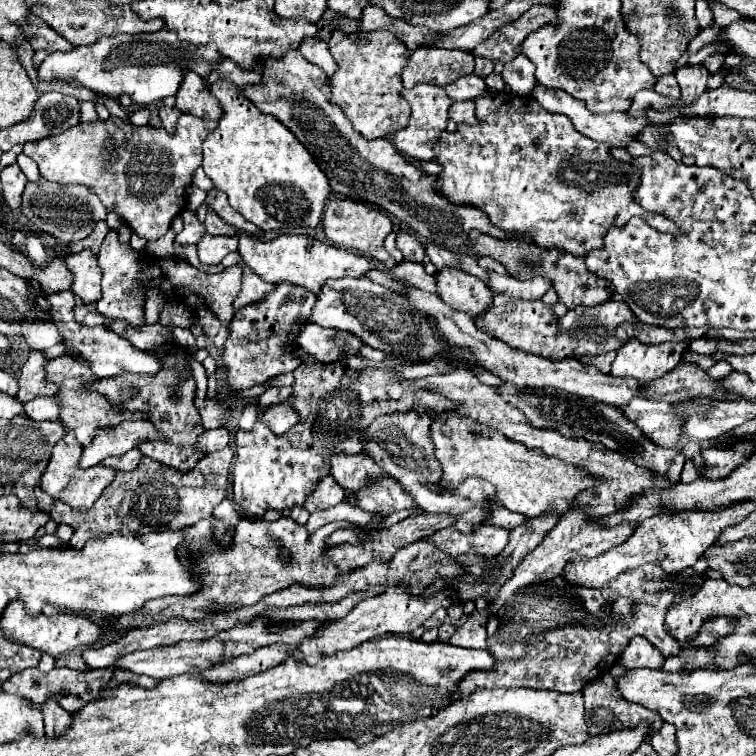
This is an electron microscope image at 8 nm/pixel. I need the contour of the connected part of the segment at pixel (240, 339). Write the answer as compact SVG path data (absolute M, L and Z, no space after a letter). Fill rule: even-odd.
M280 283L260 303L240 309L230 321L230 335L224 343L224 383L232 389L250 389L268 381L270 377L294 371L300 365L300 357L296 355L300 349L296 341L300 329L294 333L294 323L308 321L314 303L316 295L312 295L308 289L292 283Z

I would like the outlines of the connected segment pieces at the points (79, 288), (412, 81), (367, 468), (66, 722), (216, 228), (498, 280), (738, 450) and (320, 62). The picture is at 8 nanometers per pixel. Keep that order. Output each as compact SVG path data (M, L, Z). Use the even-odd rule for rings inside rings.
M82 251L82 253L72 253L66 257L68 269L74 273L74 285L72 291L74 295L82 297L84 303L88 301L98 301L100 299L100 265L96 263L94 251Z
M438 47L418 49L410 55L404 67L404 87L414 87L416 83L428 83L444 87L454 83L460 75L470 75L474 71L474 55L468 51L444 51Z
M334 455L330 463L330 475L336 477L346 491L358 491L368 479L384 477L382 469L370 461L368 455Z
M50 696L48 701L41 705L44 718L44 730L48 737L60 737L60 733L66 733L70 726L71 714L62 709L55 697Z
M208 209L208 215L206 215L204 225L206 225L206 231L208 231L210 235L236 235L236 233L238 233L238 231L232 229L226 221L222 221L212 209Z
M488 271L488 277L490 277L490 289L494 293L506 293L512 297L528 299L528 301L542 299L542 295L552 287L552 283L540 275L530 279L516 279L516 277L504 277L504 275Z
M741 440L729 447L708 447L702 451L706 473L704 479L728 477L742 461L746 461L754 450L752 440Z
M306 39L306 41L300 45L298 51L302 53L304 59L308 59L308 61L314 63L314 65L318 65L328 77L334 75L334 71L336 71L336 61L334 61L332 55L330 55L328 41L324 41L324 39Z

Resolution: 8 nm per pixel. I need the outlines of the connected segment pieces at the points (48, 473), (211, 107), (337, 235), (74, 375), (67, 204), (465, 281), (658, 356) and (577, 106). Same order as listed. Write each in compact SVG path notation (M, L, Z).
M66 429L64 439L60 439L60 443L56 443L56 447L52 449L52 457L40 479L40 485L50 497L56 497L56 499L68 503L70 507L84 511L84 509L90 509L94 505L94 501L102 495L102 491L114 481L116 471L106 465L96 465L92 469L80 469L80 465L78 465L80 451L82 451L82 445L76 443L76 437L72 435L72 431Z
M194 71L184 73L184 81L175 95L175 106L183 113L190 113L194 116L220 121L220 103L208 95L208 87L204 79L200 79Z
M330 201L326 205L326 211L324 211L324 219L322 219L322 225L324 225L324 233L328 237L330 243L342 247L342 249L350 249L350 251L358 251L358 253L366 253L370 255L372 259L378 259L382 261L386 267L394 267L396 261L388 255L388 251L384 249L384 239L386 235L394 229L392 221L388 215L384 215L382 211L378 209L372 209L364 203L354 203L354 201Z
M56 357L50 359L46 365L48 371L48 381L60 385L58 391L58 399L62 401L62 409L60 409L60 421L64 423L64 427L76 431L76 437L82 445L88 445L98 429L106 429L106 427L118 427L122 421L148 421L150 415L142 413L142 411L126 411L120 407L114 407L102 393L90 389L86 383L94 383L96 375L92 373L90 365L82 359L74 359L74 357Z
M40 177L36 183L26 183L20 211L34 227L34 233L48 233L64 243L86 239L92 233L92 227L98 221L106 219L108 213L100 199L90 191L90 187L50 183L44 177Z
M448 267L436 273L436 287L440 299L456 311L478 317L492 307L494 293L474 275L464 273L456 267Z
M630 339L618 349L612 363L612 375L632 375L640 383L650 383L680 363L688 343L660 343L644 345L638 339Z
M536 85L536 87L534 87L532 97L534 97L542 107L546 107L548 111L566 115L566 117L572 121L572 125L576 127L578 133L590 137L592 141L604 143L608 149L628 147L628 143L638 141L640 131L644 131L644 127L648 125L648 119L646 119L646 117L644 117L644 119L632 119L632 117L626 115L626 113L590 113L590 111L586 109L586 103L584 103L584 101L574 99L572 95L568 95L568 93L564 93L564 91L546 89L546 87L542 87L542 85Z

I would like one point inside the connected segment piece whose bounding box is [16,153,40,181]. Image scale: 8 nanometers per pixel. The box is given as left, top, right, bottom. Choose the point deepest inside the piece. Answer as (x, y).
(29, 168)

